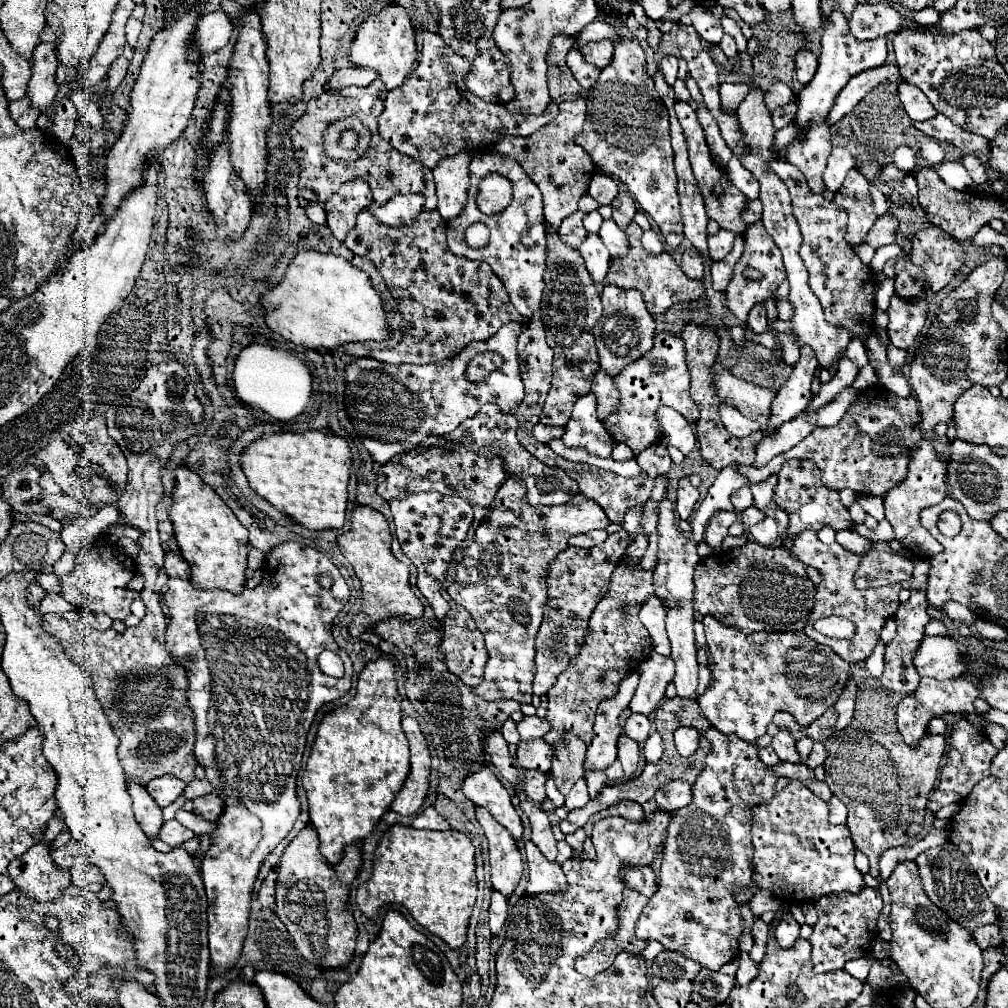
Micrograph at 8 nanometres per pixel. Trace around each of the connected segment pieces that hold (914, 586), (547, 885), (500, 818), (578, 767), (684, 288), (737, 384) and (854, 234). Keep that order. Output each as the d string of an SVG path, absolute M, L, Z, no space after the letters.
M915 560L915 572L913 578L909 582L909 590L911 590L911 598L899 606L897 614L895 614L895 622L897 622L897 636L893 642L889 642L885 646L885 670L881 674L881 684L893 692L915 692L919 686L921 676L917 674L917 668L913 666L913 654L917 650L917 646L921 644L921 640L925 638L925 626L931 620L927 614L927 598L925 598L925 588L927 588L927 572L929 572L929 562L927 560Z
M533 842L525 844L525 856L529 866L527 892L531 896L541 892L561 892L567 886L567 878L557 862L549 862Z
M481 766L481 770L477 774L471 774L463 782L463 794L475 806L481 806L489 814L493 814L493 818L501 826L505 826L517 842L521 840L523 822L511 804L509 792L503 788L499 778L487 766Z
M565 734L565 746L553 746L553 760L551 760L551 776L555 786L565 796L569 794L571 786L583 778L583 762L585 762L585 742L577 738L577 734Z
M633 222L629 224L629 228L625 230L627 238L631 242L631 250L625 258L613 258L611 260L611 268L609 274L605 276L605 280L601 282L601 286L597 284L599 292L605 284L617 284L619 288L633 288L639 290L643 294L643 300L647 304L647 310L651 314L663 314L667 312L671 306L679 304L679 302L691 302L701 298L705 286L703 280L689 280L685 274L681 274L681 268L675 264L675 260L671 258L669 252L663 252L659 256L651 256L649 252L643 250L641 246L641 234L643 230Z
M721 364L713 366L713 382L721 402L735 406L743 416L759 422L765 438L775 434L775 430L765 430L765 422L769 420L769 406L773 402L773 394L777 394L775 390L749 384L721 368Z
M849 170L845 182L835 192L833 198L839 206L843 206L853 222L849 222L847 242L851 246L861 244L871 226L875 224L875 206L869 196L869 180L859 170Z

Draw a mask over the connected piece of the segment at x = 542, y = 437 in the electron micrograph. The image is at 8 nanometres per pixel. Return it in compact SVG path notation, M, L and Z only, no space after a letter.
M537 424L537 426L533 428L533 436L535 436L539 442L543 442L543 444L547 444L547 442L553 440L553 438L561 438L563 432L565 432L565 428L561 428L561 426Z

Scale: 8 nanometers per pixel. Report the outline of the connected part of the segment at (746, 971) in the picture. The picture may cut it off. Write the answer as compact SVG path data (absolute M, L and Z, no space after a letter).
M743 952L739 954L737 962L739 962L737 982L739 982L739 984L747 984L751 978L755 978L755 974L757 974L757 970L759 970L759 964L755 964L755 962L753 962L749 956L745 956Z

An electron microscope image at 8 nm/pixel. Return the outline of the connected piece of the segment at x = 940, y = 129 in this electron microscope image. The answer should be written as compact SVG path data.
M937 114L925 122L913 122L913 126L917 130L921 130L923 134L939 140L939 142L945 142L945 144L951 144L955 148L961 148L961 150L967 150L967 152L989 152L989 142L983 138L983 136L977 136L977 134L971 134L971 132L965 132L963 128L955 126L947 116L943 114Z

